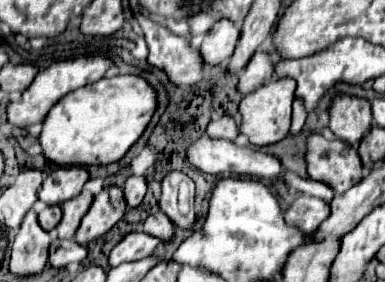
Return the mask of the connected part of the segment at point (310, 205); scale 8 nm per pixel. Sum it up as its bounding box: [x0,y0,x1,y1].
[285,195,331,233]

